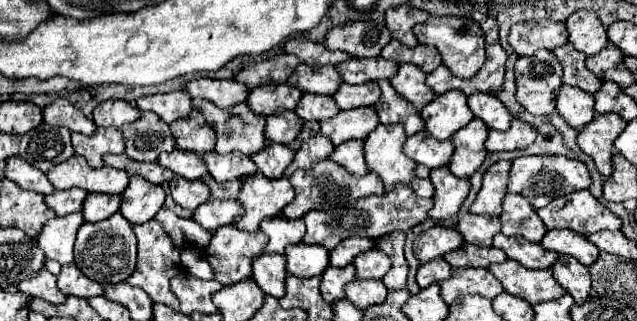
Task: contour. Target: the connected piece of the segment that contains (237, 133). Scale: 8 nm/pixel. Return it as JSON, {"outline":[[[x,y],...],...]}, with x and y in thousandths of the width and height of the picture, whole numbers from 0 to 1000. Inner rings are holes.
{"outline":[[[317,312],[314,349],[320,355],[327,393],[339,411],[339,474],[361,480],[380,474],[396,486],[418,455],[414,386],[418,368],[399,355],[389,324],[367,324],[361,336],[342,336],[330,312]]]}

